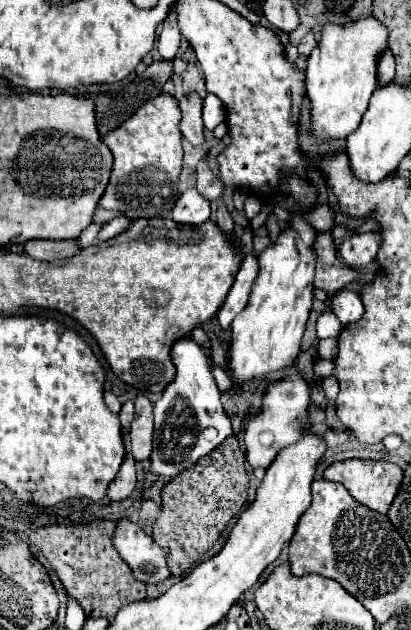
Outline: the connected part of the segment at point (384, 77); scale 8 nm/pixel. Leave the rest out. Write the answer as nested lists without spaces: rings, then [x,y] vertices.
[[[385,52],[383,58],[381,58],[379,64],[377,64],[377,78],[379,78],[379,84],[383,86],[383,84],[391,82],[393,76],[395,76],[395,58],[393,58],[391,52]]]

